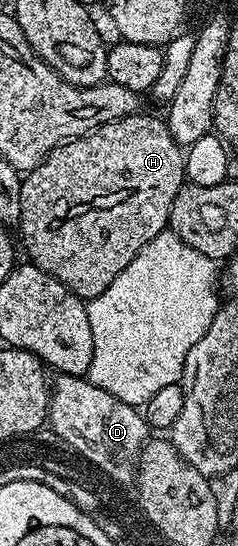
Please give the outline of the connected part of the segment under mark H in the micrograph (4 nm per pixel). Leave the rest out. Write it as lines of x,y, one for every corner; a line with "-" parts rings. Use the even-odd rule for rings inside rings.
142,115
125,116
92,130
86,136
67,140
65,144
60,144
51,150
44,158
44,162
40,162
40,166
36,166
22,177
21,247
22,244
26,247
26,252
30,255
27,256
29,263
35,264
40,270
44,270
48,274
52,274
52,278
56,278
61,284
68,286
68,290
72,290
72,294
76,294
84,302
89,302
92,298
104,294
104,290
108,290
108,286
112,286
112,282
116,282
116,278
125,270
128,262
132,262
132,258
136,258
136,254
140,254
140,250
144,250
144,246
148,246
148,242
152,242
152,238
156,238
161,232
167,231
172,202
176,202
176,194
182,189
182,185
187,183
183,145
178,144
176,138
172,138
165,119
161,115

